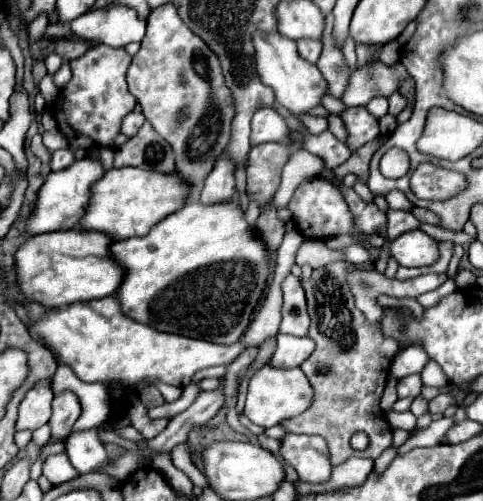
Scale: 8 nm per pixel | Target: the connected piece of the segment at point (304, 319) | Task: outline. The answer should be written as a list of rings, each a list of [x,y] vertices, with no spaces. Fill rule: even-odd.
[[[287,275],[287,279],[281,285],[283,289],[283,321],[279,327],[279,333],[289,333],[289,335],[307,335],[309,329],[309,313],[307,313],[307,301],[305,301],[305,291],[299,283],[297,277]]]

